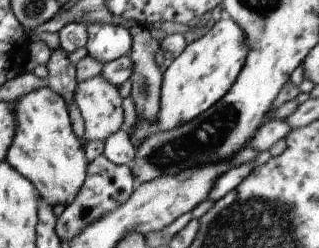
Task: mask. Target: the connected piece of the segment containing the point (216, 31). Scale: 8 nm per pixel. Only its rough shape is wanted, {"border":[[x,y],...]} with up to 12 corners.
{"border":[[221,17],[162,73],[156,123],[169,131],[219,101],[248,45]]}

